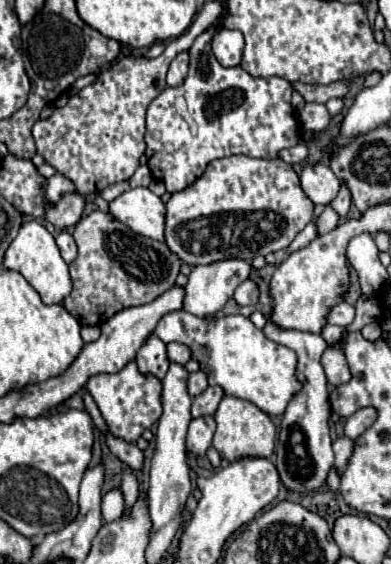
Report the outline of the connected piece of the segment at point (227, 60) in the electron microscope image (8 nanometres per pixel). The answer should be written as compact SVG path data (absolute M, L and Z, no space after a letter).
M223 27L219 33L215 33L211 45L213 45L213 55L223 67L237 67L241 63L241 55L243 55L241 33L235 33Z

